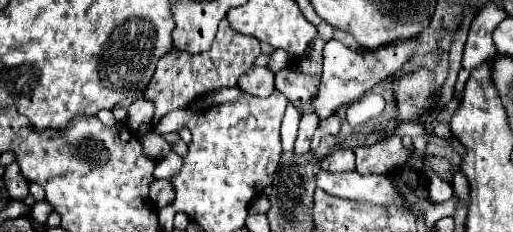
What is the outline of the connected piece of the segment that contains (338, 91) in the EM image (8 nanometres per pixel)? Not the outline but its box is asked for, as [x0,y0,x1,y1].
[312,41,416,119]

